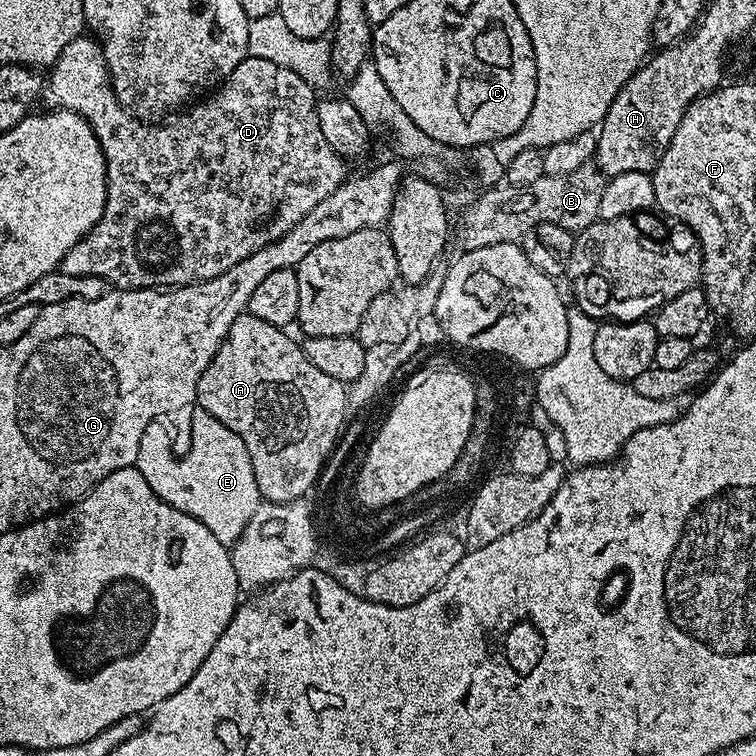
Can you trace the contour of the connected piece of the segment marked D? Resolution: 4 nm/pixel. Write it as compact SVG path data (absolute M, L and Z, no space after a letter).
M91 35L75 36L60 51L56 61L51 64L49 72L52 72L46 76L46 100L48 96L49 102L52 103L49 105L56 110L77 112L94 130L106 162L106 202L102 218L98 218L96 225L69 250L59 266L59 271L71 276L97 276L116 290L121 288L167 290L209 280L230 270L230 266L242 262L242 258L254 254L258 249L272 244L275 240L281 240L290 230L294 230L294 226L298 226L298 222L302 222L302 218L306 218L306 214L310 214L310 210L314 210L314 206L318 206L318 202L322 202L322 198L330 198L330 194L334 194L334 190L338 190L338 186L343 184L349 175L349 165L343 155L335 152L322 134L322 126L318 122L316 113L317 89L299 77L294 70L267 61L266 58L245 56L215 90L197 99L187 110L163 122L142 121L116 101L104 51L100 41Z

